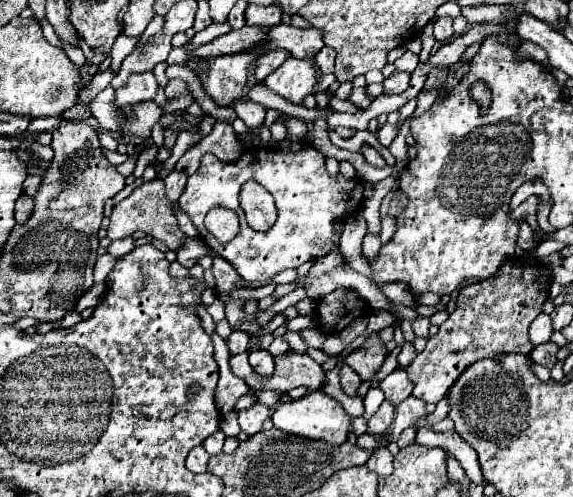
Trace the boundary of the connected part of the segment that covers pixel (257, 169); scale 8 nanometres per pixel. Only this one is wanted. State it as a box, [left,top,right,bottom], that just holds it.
[179,147,361,281]

